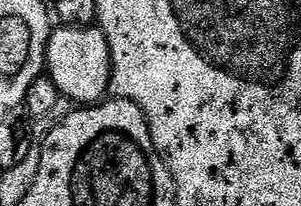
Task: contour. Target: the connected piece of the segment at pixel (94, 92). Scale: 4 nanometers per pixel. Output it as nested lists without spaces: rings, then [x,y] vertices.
[[[60,27],[53,30],[48,39],[45,64],[47,74],[60,93],[67,100],[78,101],[77,104],[92,105],[99,102],[111,86],[112,54],[104,32],[98,27]]]

